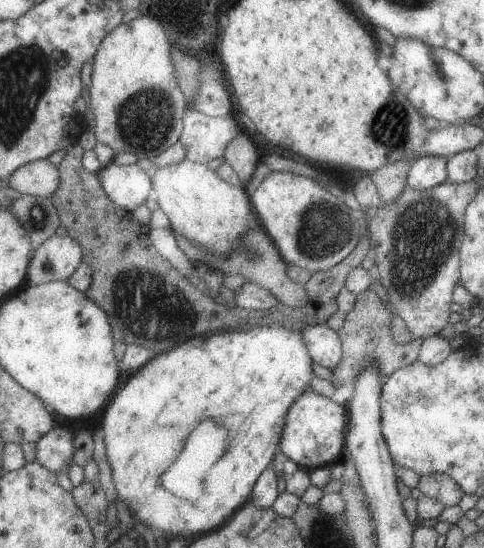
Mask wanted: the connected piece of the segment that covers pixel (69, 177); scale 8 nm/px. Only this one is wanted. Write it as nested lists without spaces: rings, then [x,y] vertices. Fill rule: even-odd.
[[[79,144],[69,146],[66,150],[65,159],[58,165],[60,169],[60,188],[52,195],[55,205],[59,210],[62,225],[66,227],[67,233],[74,237],[84,248],[84,261],[87,262],[94,271],[94,282],[86,291],[86,294],[97,302],[111,319],[114,337],[126,345],[137,343],[137,345],[147,345],[149,349],[157,351],[158,354],[168,352],[169,349],[183,345],[187,339],[197,336],[208,336],[219,332],[238,330],[256,330],[257,326],[283,326],[286,330],[297,331],[307,326],[323,324],[326,319],[338,310],[336,304],[337,292],[344,287],[348,273],[359,267],[362,257],[369,251],[368,234],[363,233],[349,255],[346,255],[338,264],[329,269],[313,272],[311,277],[304,283],[304,290],[308,300],[300,308],[290,308],[281,302],[277,302],[272,308],[255,311],[255,309],[237,308],[233,310],[227,306],[220,305],[199,287],[193,285],[185,275],[177,272],[177,269],[163,257],[163,254],[154,247],[154,243],[149,237],[151,227],[145,226],[133,219],[133,212],[126,207],[121,207],[105,191],[101,183],[98,172],[91,172],[83,165],[83,155],[85,149]]]

